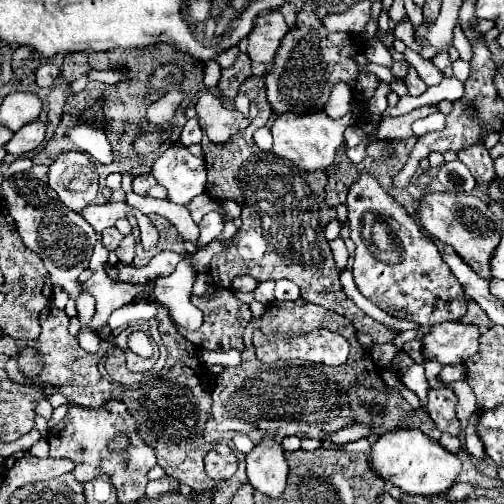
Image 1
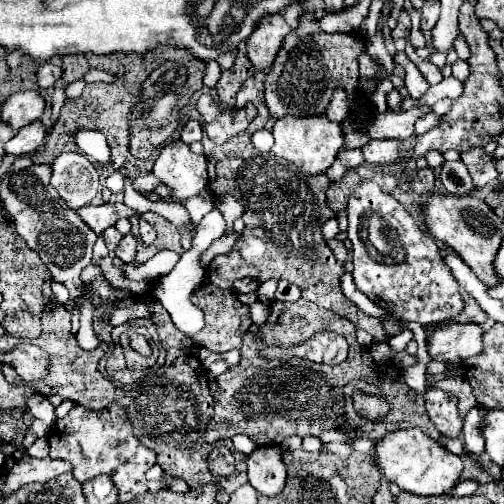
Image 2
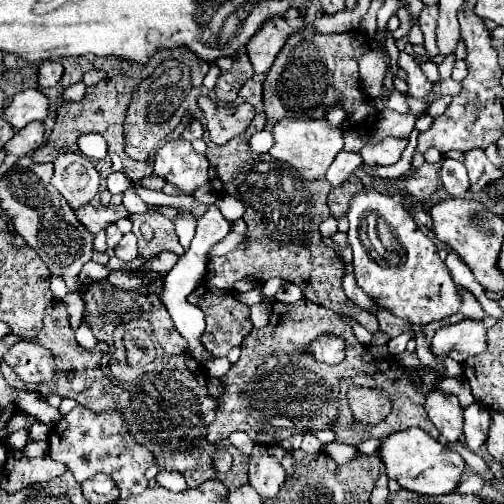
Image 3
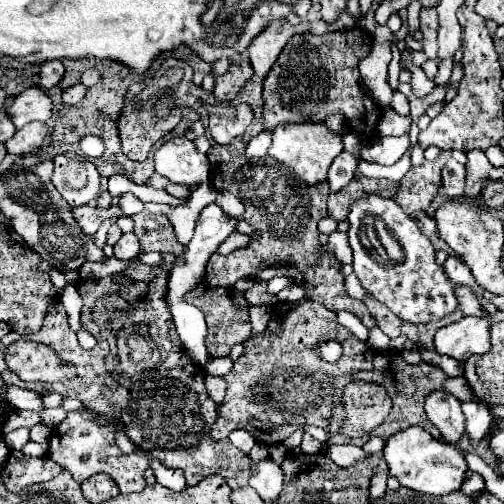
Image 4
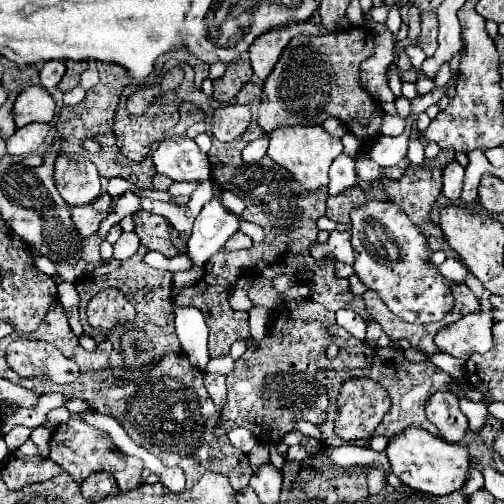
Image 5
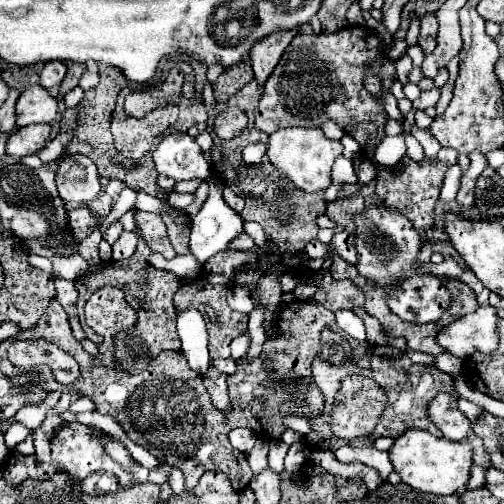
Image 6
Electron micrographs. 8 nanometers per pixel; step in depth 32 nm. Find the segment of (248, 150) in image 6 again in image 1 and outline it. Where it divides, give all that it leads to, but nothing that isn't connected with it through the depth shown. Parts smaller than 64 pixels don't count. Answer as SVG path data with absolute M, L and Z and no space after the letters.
M260 128L260 130L256 130L256 134L254 134L254 142L258 144L258 148L260 150L270 150L272 148L272 134L270 134L270 128Z

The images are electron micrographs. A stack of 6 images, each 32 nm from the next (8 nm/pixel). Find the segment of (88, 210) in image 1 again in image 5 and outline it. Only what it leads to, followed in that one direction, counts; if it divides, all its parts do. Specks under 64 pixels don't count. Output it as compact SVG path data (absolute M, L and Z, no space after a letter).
M76 206L76 208L70 208L70 214L72 214L72 220L80 232L82 238L88 238L92 234L96 234L100 222L110 216L114 212L114 208L110 208L108 212L98 212L96 208L92 206Z

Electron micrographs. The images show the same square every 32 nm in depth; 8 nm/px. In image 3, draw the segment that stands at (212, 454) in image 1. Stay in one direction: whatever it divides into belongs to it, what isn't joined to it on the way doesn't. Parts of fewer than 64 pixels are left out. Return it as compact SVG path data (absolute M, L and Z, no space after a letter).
M220 448L220 450L214 454L212 466L214 466L216 472L230 472L230 468L232 468L232 456L226 452L226 448Z

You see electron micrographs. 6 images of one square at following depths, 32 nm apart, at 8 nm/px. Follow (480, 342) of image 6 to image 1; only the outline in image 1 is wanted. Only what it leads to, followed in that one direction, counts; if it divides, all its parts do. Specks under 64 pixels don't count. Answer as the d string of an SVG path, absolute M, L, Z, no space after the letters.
M442 322L432 326L422 338L426 360L440 364L460 364L478 352L480 330L472 324Z

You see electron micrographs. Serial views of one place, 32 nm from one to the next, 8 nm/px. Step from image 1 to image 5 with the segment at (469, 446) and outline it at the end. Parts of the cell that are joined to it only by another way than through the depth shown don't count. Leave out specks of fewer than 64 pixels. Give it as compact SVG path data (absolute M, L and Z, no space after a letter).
M460 400L460 408L462 408L464 416L468 418L468 422L472 424L472 432L478 434L486 426L486 422L488 422L486 404L472 402L472 400Z

